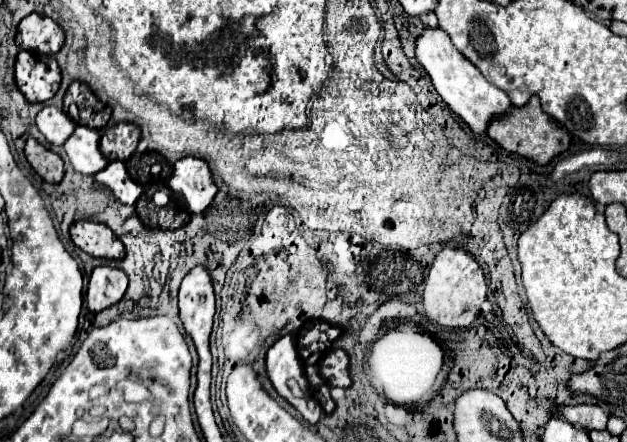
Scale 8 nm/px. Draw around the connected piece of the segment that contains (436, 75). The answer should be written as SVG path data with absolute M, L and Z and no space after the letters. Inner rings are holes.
M424 27L424 31L416 37L416 59L430 75L438 95L458 117L462 117L464 123L470 125L474 133L486 133L490 119L506 113L512 105L502 89L488 83L486 77L474 65L470 65L470 61L466 61L462 53L454 49L450 37L446 37L440 27Z

